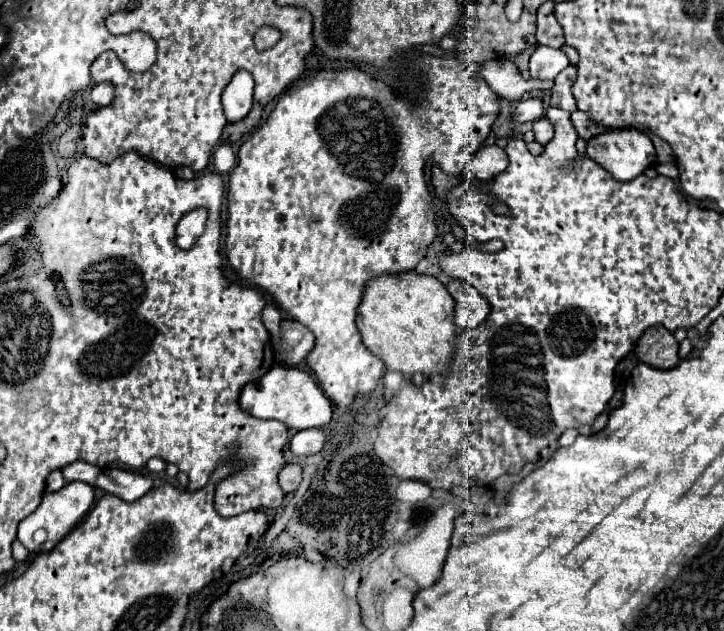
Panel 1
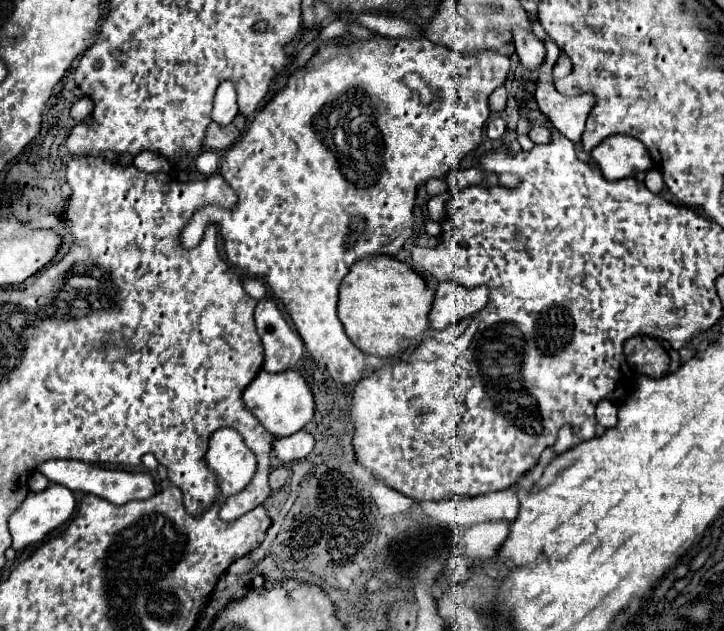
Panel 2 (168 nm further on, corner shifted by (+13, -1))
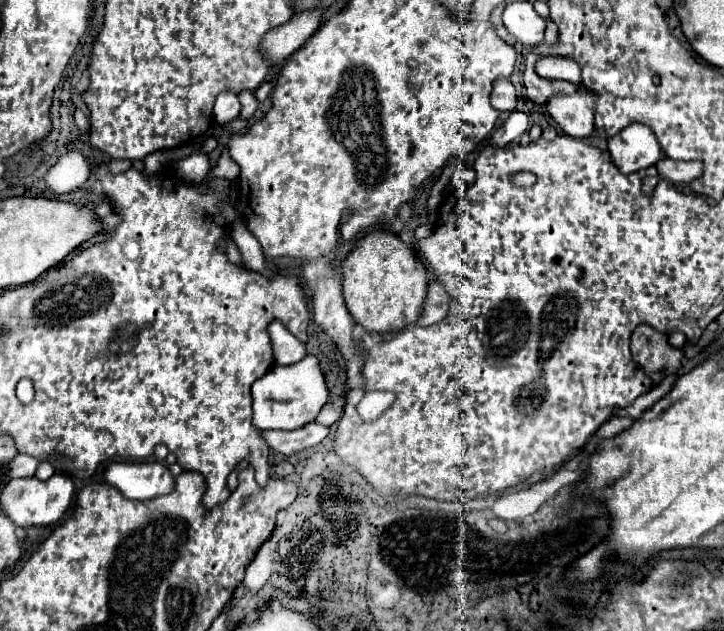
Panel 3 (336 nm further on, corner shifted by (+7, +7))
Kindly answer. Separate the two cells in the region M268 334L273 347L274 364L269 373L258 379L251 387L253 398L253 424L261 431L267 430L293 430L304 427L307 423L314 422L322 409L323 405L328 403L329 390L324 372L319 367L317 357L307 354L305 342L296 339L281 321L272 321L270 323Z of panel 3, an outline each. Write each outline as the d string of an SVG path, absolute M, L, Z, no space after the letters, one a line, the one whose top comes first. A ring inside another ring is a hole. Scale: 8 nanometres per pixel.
M281 321L270 323L268 334L273 347L274 364L287 366L301 361L307 354L305 342L296 339Z
M306 354L301 361L292 365L273 364L269 373L265 373L264 377L254 382L251 387L251 394L253 398L253 424L261 431L293 430L304 427L307 423L314 422L323 405L330 401L324 372L319 367L317 357L309 354Z

